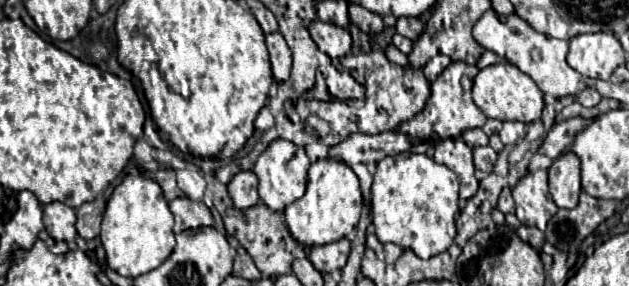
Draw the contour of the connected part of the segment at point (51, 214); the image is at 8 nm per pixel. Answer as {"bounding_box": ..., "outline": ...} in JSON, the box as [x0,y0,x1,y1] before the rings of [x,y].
{"bounding_box":[44,202,98,261],"outline":[[[62,202],[46,204],[44,206],[44,228],[54,240],[76,242],[82,252],[85,252],[93,261],[98,260],[96,254],[88,250],[86,242],[76,232],[76,212],[74,212],[74,208],[70,208]]]}

